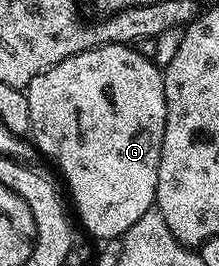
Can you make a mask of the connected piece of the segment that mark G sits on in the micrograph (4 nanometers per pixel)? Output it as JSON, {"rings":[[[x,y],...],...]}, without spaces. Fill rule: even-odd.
{"rings":[[[106,43],[103,47],[93,47],[76,53],[60,61],[60,65],[52,65],[52,69],[37,75],[24,90],[28,97],[28,113],[32,113],[30,129],[33,142],[42,155],[46,154],[62,170],[62,175],[66,178],[66,187],[70,190],[71,197],[74,198],[74,207],[78,210],[79,221],[86,226],[87,233],[95,235],[98,241],[121,239],[128,229],[132,229],[132,225],[136,225],[136,221],[140,221],[140,217],[144,217],[144,213],[152,210],[156,203],[160,153],[166,132],[166,98],[164,97],[162,71],[154,64],[153,59],[144,57],[133,46],[125,43]]]}

